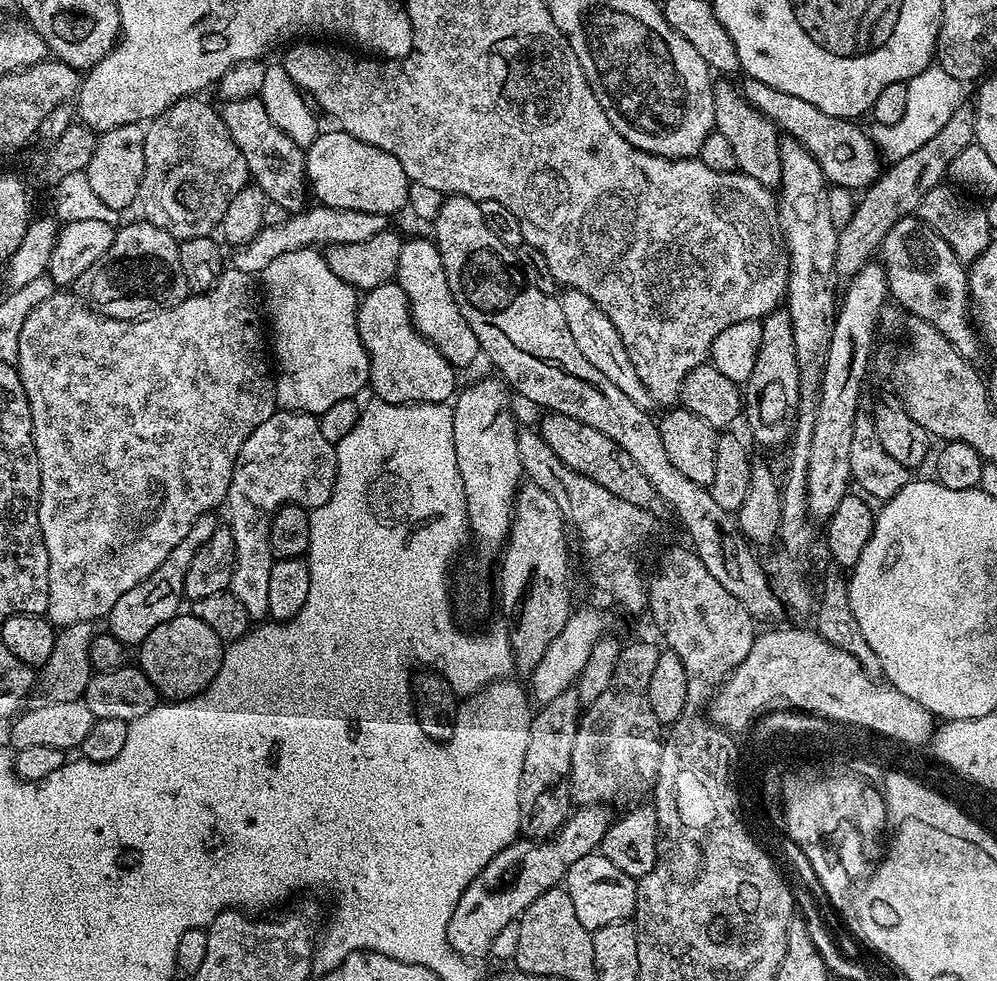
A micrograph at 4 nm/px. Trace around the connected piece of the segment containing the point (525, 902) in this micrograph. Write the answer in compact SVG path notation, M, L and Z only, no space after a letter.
M585 803L577 808L580 809L569 815L564 827L555 836L545 841L517 838L493 857L470 882L470 886L466 886L446 926L448 945L454 952L465 958L487 957L503 927L512 921L519 921L520 915L543 892L557 887L578 858L586 858L599 849L610 823L610 815L604 809L607 807L603 803Z

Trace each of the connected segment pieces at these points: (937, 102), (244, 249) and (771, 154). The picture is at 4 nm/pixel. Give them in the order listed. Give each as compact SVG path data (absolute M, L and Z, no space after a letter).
M930 66L922 70L913 80L907 81L908 89L906 90L906 114L902 114L899 122L894 122L894 126L882 126L876 124L871 129L870 135L876 147L880 149L881 157L885 161L893 162L905 158L914 150L933 138L942 126L949 121L950 116L955 108L962 103L960 97L961 81L950 78L946 70L938 66Z
M323 206L305 207L303 212L293 212L288 220L278 226L261 228L254 238L246 245L237 247L233 256L230 256L231 267L262 274L274 258L282 254L290 254L290 250L316 248L317 246L331 246L333 244L357 244L366 242L378 234L389 231L389 217L382 214L370 214L366 210L342 210L341 208L325 208Z
M720 78L712 85L714 94L715 131L721 132L734 149L734 160L739 171L744 172L754 182L762 182L762 186L775 189L780 182L782 166L780 165L781 133L776 125L771 124L754 106L748 104L743 91L731 84L731 79Z

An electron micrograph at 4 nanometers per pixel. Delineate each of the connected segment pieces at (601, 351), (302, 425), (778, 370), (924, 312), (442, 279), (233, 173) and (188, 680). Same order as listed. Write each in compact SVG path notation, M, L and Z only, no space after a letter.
M565 287L559 293L558 299L562 306L562 315L566 318L566 326L575 344L578 345L578 350L582 350L582 354L586 357L586 362L602 370L602 374L606 374L606 378L610 378L610 382L614 382L614 386L618 386L618 390L622 390L622 394L630 398L630 402L645 410L651 409L654 404L653 398L646 390L646 386L642 386L638 378L638 370L634 370L634 364L630 360L624 340L619 336L618 330L606 313L590 297L574 288Z
M278 410L262 426L258 426L246 438L242 450L236 459L236 469L232 472L232 481L228 491L226 509L228 508L227 527L232 530L236 565L232 575L230 591L242 606L246 606L249 621L260 622L268 616L270 570L274 563L270 546L270 526L272 516L284 504L300 504L309 510L317 504L324 504L336 485L336 445L326 442L322 434L319 419L311 412L290 412Z
M777 310L771 312L769 316L764 317L762 321L762 342L760 343L760 350L758 352L758 358L754 364L754 370L750 374L750 378L746 381L746 387L742 392L742 404L746 409L746 420L748 416L748 428L752 431L752 436L761 444L764 448L776 448L779 444L787 445L796 431L796 415L800 409L800 367L798 366L798 354L794 348L794 330L792 329L792 323L790 322L790 314L786 310Z
M913 214L902 217L884 239L878 249L882 257L884 271L888 274L888 290L893 301L897 300L906 311L917 320L930 322L934 330L938 330L967 360L975 361L980 352L981 337L974 327L970 316L970 301L968 298L968 274L965 261L956 257L954 250L942 239L925 220Z
M431 239L404 240L402 254L398 254L395 283L400 284L406 294L408 311L412 313L412 323L415 324L416 331L422 333L439 350L446 362L450 362L457 370L463 370L467 364L481 359L478 338L474 338L470 322L462 318L462 310L458 310L458 302L454 302L450 282L446 282L446 270L442 266L440 251Z
M204 98L175 100L160 116L156 116L150 121L144 134L144 173L142 174L138 200L141 205L144 203L145 213L143 212L143 215L148 222L158 226L159 229L166 230L178 242L211 235L219 227L222 218L226 214L226 206L230 206L230 198L234 198L234 194L238 194L238 190L242 190L250 183L246 158L242 158L242 150L238 150L234 138L230 138L230 130L226 130L223 115L217 109L215 112L206 101L200 99Z
M177 614L154 626L154 630L150 630L148 637L138 645L138 666L165 701L185 700L210 686L214 674L218 674L220 669L224 650L225 645L218 634L214 634L206 622L191 614Z

